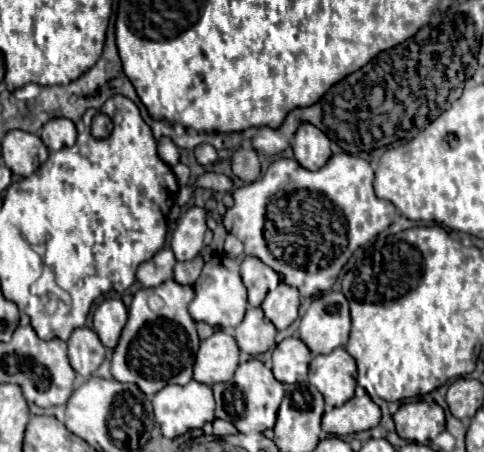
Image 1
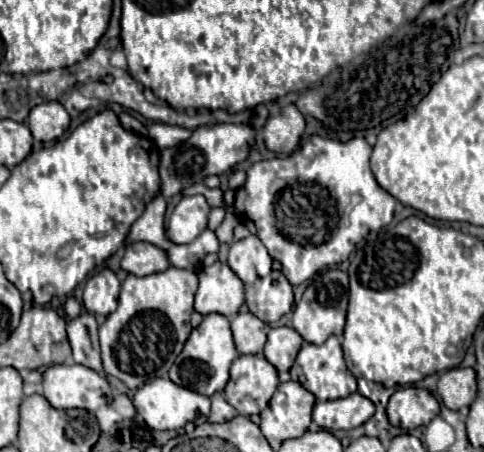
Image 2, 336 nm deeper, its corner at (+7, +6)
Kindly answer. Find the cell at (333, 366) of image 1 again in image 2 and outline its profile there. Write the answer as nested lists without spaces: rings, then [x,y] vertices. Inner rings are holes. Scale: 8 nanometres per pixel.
[[[329,336],[321,346],[313,346],[309,342],[303,342],[299,356],[295,360],[297,370],[301,370],[305,382],[303,386],[315,394],[317,400],[337,400],[337,398],[345,398],[353,392],[357,392],[357,380],[353,374],[349,374],[345,360],[343,360],[343,350],[341,344],[337,340],[337,336]]]

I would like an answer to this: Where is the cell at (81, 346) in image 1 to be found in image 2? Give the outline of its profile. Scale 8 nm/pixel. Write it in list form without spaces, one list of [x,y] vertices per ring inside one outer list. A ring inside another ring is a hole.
[[[79,314],[67,324],[67,336],[73,348],[73,358],[77,364],[101,370],[101,350],[97,338],[97,320],[93,314]]]

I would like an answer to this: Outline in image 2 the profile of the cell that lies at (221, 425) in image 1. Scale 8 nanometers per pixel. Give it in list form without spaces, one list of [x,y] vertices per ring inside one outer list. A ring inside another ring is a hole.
[[[221,392],[211,396],[211,414],[207,418],[209,422],[229,422],[235,416],[237,416],[237,410],[233,410],[229,402],[225,402],[225,396]]]

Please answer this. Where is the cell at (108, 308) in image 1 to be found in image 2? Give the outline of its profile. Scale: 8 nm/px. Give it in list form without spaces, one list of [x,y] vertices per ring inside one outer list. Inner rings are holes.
[[[111,268],[95,272],[83,290],[83,304],[91,314],[107,316],[117,308],[119,280]]]

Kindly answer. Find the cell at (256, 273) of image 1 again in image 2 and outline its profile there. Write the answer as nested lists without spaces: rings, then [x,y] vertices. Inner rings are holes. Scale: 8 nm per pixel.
[[[255,236],[231,244],[229,266],[243,280],[245,286],[253,284],[255,278],[267,276],[272,270],[272,262],[263,242]]]

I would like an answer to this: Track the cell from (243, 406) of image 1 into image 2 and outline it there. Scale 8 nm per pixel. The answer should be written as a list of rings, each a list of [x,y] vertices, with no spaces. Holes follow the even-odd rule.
[[[239,356],[231,366],[231,380],[225,398],[239,414],[259,414],[279,386],[277,368],[265,356]]]

